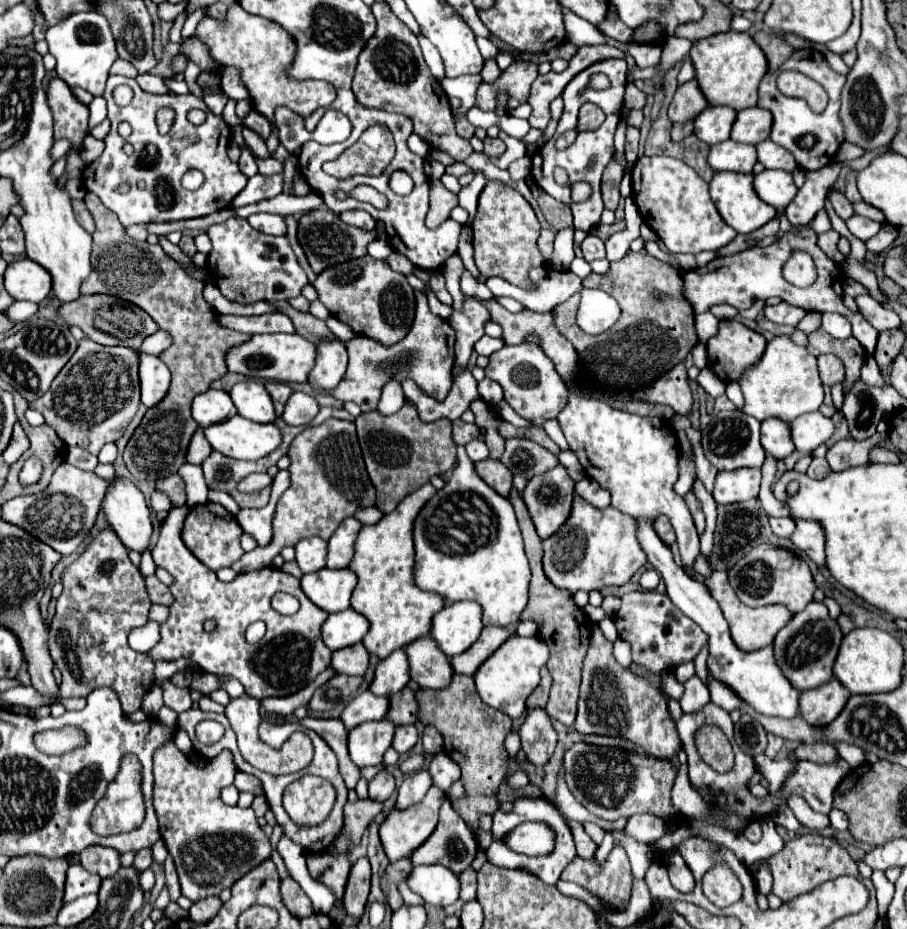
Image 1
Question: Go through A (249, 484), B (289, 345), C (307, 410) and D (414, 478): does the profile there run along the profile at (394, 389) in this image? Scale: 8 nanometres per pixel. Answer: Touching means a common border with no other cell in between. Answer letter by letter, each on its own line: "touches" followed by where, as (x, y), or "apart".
A: apart
B: apart
C: apart
D: touches (392, 413)

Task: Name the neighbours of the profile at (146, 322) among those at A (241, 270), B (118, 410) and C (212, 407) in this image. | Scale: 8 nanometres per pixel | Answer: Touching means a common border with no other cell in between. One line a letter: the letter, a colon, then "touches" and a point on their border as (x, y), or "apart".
A: apart
B: touches (109, 346)
C: apart

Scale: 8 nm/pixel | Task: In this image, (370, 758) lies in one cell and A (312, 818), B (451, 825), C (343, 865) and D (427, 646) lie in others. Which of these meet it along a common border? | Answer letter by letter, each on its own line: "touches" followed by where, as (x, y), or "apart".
A: apart
B: apart
C: apart
D: apart

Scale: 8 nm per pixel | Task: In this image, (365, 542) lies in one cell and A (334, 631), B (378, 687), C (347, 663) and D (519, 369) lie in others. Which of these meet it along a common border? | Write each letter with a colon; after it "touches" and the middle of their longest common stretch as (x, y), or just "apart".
A: touches (365, 619)
B: touches (392, 653)
C: touches (365, 648)
D: apart

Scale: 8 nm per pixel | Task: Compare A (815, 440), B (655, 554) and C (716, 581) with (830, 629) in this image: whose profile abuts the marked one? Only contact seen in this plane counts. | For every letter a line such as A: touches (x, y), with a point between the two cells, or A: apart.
A: apart
B: touches (782, 673)
C: touches (780, 629)

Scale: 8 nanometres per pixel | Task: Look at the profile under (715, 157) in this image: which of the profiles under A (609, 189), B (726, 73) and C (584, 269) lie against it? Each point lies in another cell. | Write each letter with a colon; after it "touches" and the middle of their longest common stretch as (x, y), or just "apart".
A: apart
B: apart
C: apart

